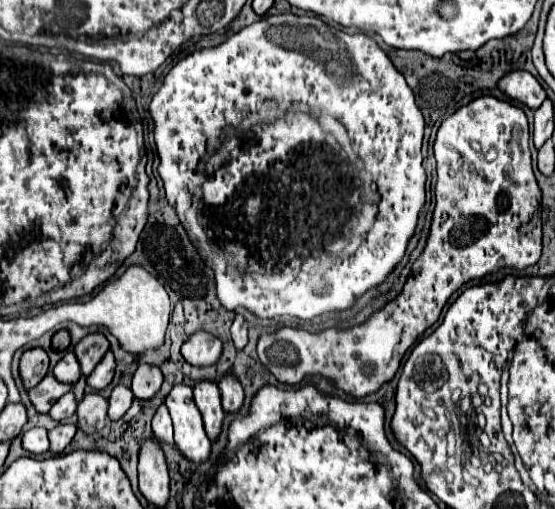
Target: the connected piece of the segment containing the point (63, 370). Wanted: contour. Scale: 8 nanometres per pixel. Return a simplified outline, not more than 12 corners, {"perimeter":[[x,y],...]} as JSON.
{"perimeter":[[73,351],[55,365],[53,375],[61,383],[77,383],[79,361]]}

